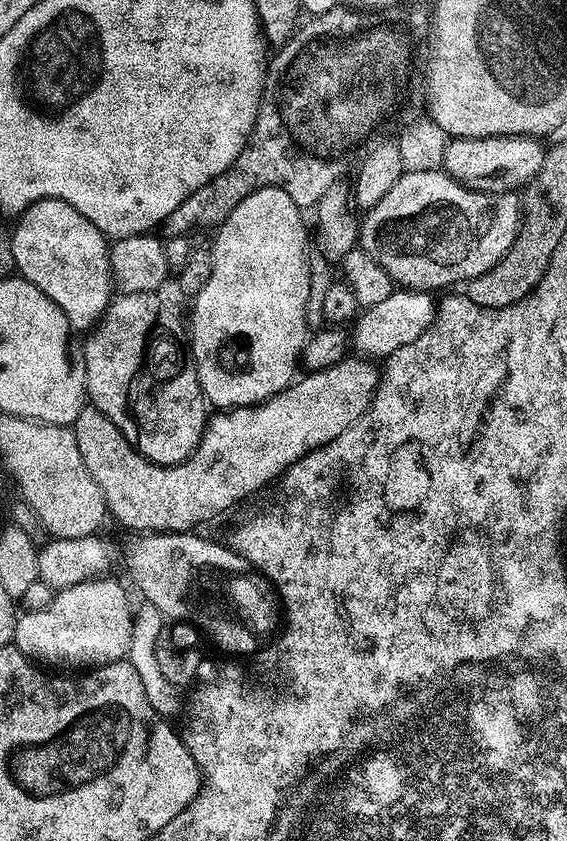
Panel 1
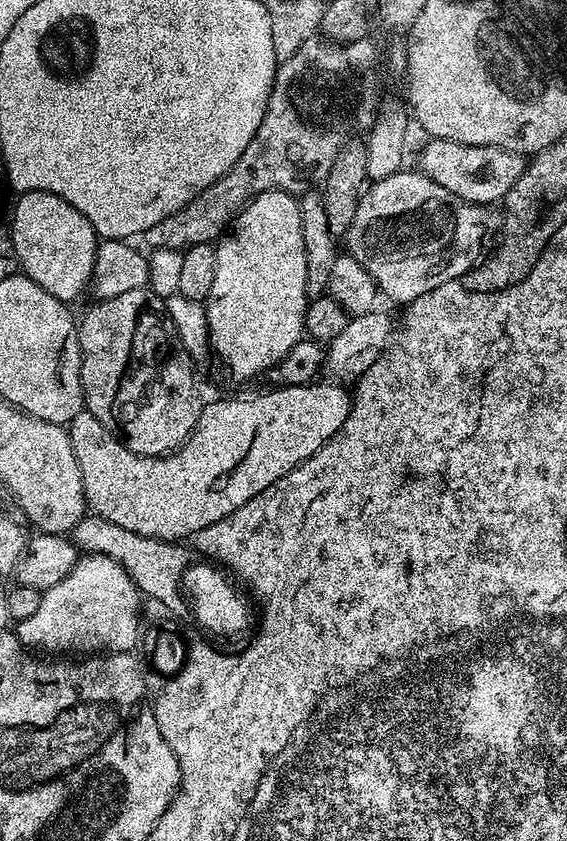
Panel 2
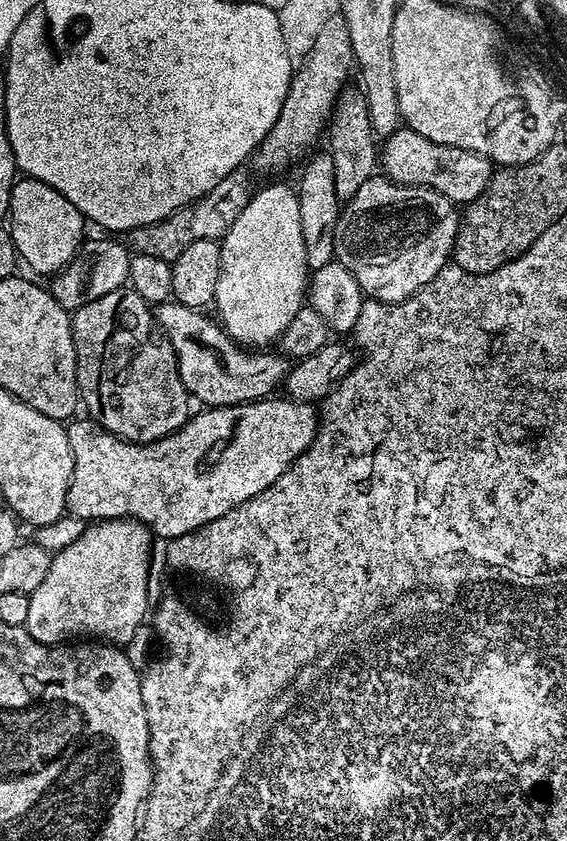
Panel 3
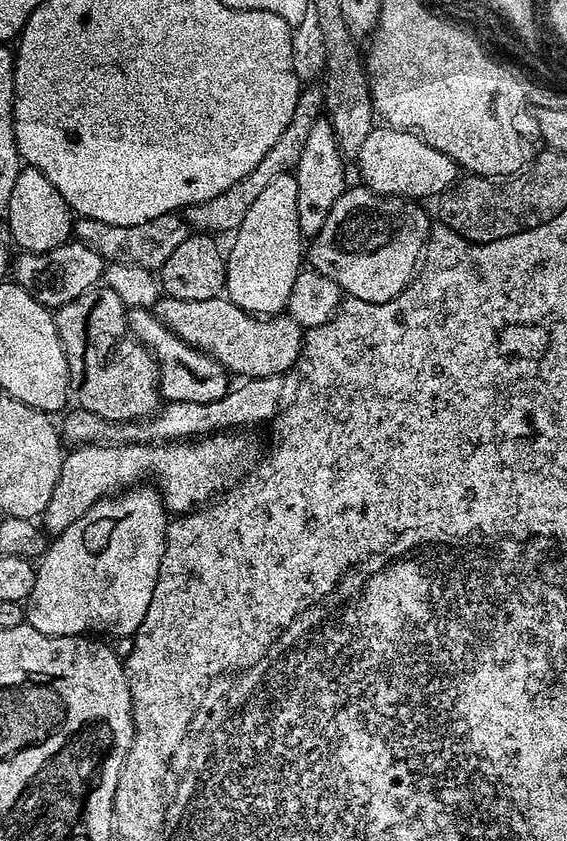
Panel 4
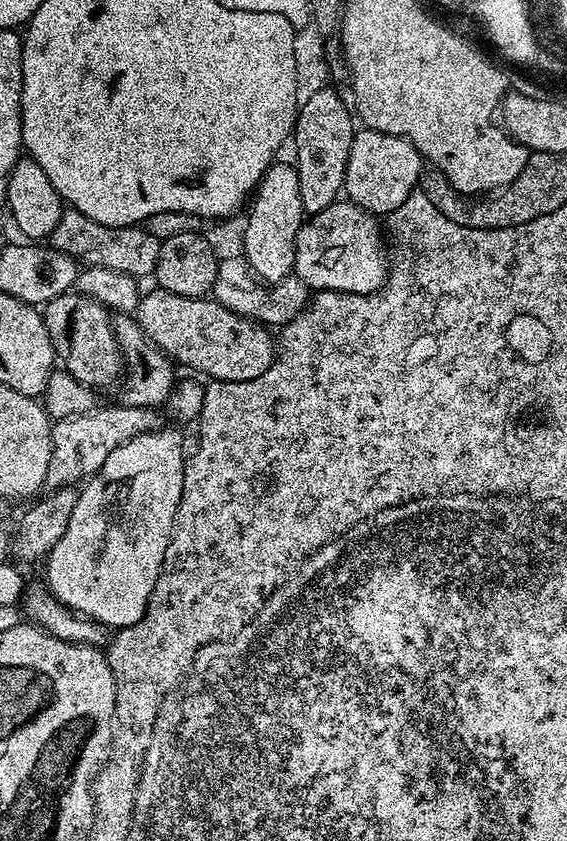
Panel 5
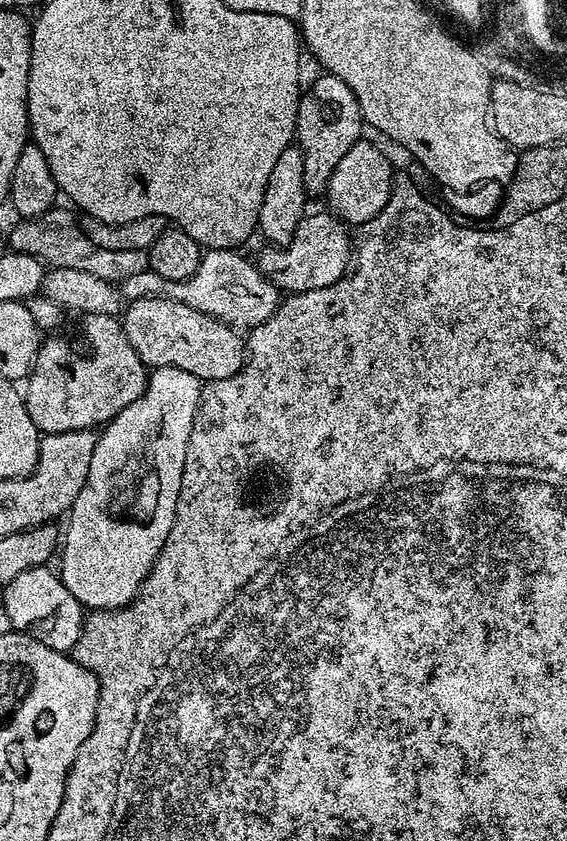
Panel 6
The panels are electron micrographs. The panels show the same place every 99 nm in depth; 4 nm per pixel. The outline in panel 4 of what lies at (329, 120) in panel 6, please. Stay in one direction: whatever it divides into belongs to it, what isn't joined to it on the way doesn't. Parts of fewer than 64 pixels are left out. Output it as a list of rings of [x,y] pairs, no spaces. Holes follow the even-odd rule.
[[[317,118],[309,133],[302,137],[300,157],[294,169],[298,182],[298,226],[305,237],[311,238],[322,230],[322,222],[326,214],[334,206],[334,202],[346,191],[344,184],[345,157],[340,155],[340,147],[331,122],[326,118]]]

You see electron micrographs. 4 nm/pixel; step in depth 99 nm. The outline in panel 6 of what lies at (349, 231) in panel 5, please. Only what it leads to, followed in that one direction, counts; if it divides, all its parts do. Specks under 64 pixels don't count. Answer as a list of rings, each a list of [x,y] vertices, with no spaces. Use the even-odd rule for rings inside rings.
[[[331,211],[306,214],[294,230],[288,244],[265,247],[258,259],[258,267],[277,288],[288,294],[309,292],[325,288],[341,280],[350,268],[350,257],[354,248],[350,243],[350,232]]]

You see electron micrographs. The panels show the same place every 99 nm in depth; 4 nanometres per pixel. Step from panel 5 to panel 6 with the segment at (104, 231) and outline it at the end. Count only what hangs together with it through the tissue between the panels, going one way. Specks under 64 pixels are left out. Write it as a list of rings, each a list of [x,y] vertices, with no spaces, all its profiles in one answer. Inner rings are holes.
[[[53,206],[38,218],[20,218],[15,222],[8,240],[11,251],[37,256],[45,265],[53,268],[82,270],[85,274],[94,274],[97,278],[122,282],[130,274],[140,274],[148,268],[148,257],[138,250],[102,250],[94,246],[84,232],[81,221],[76,221],[77,213],[71,207]]]

